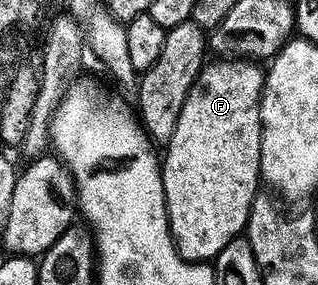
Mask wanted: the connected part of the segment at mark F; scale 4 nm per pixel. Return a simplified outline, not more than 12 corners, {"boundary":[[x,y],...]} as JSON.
{"boundary":[[217,59],[163,157],[169,230],[213,263],[248,230],[266,70]]}

